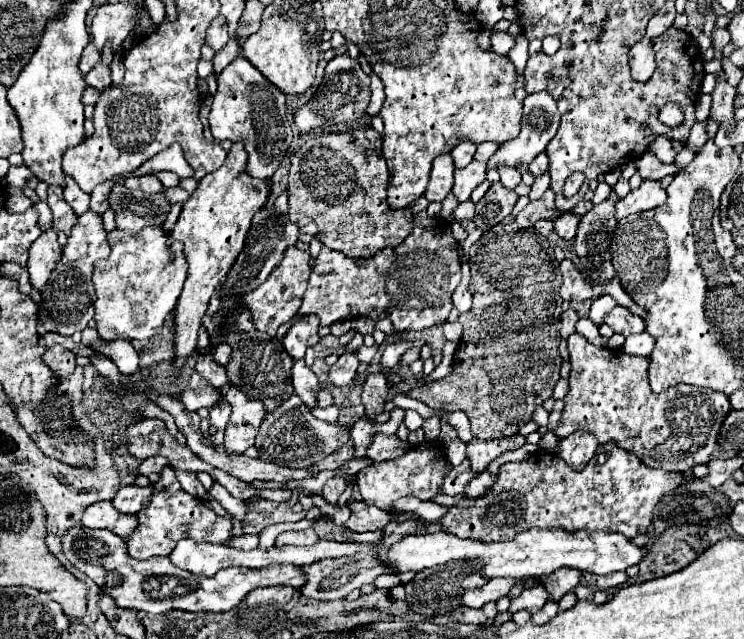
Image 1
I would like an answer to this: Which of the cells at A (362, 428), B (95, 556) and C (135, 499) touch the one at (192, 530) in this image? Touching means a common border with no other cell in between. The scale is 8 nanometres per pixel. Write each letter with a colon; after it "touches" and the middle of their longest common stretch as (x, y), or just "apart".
A: apart
B: touches (141, 559)
C: touches (150, 498)

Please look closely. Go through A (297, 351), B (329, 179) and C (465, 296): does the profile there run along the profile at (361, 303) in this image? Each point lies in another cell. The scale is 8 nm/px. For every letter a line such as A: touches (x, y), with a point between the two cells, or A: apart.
A: touches (311, 315)
B: touches (378, 252)
C: touches (457, 285)

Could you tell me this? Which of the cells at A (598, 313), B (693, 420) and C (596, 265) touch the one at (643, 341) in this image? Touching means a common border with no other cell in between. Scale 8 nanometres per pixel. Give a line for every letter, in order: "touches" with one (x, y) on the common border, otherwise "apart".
A: apart
B: touches (634, 355)
C: apart

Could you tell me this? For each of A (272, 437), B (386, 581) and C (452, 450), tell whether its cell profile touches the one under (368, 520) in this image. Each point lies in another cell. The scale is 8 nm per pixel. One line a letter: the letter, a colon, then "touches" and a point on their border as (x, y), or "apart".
A: apart
B: apart
C: apart

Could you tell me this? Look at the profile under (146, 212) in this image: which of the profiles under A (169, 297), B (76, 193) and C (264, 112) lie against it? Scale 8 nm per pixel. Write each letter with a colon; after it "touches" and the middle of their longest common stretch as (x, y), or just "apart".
A: touches (140, 230)
B: apart
C: apart

